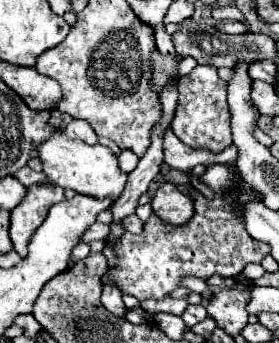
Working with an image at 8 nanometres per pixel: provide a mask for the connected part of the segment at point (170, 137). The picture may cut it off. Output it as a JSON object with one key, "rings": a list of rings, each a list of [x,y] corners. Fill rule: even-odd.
{"rings":[[[167,126],[165,130],[165,150],[163,150],[163,160],[171,168],[191,172],[197,164],[201,166],[211,166],[211,164],[225,164],[225,162],[235,162],[237,160],[237,148],[229,146],[227,150],[219,154],[211,154],[209,150],[193,150],[187,144],[183,144]]]}

